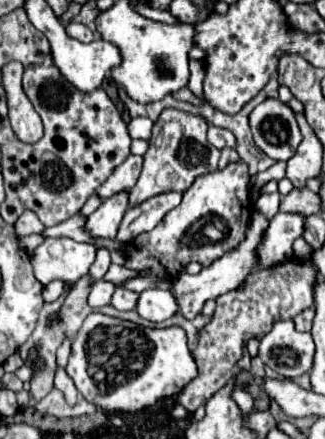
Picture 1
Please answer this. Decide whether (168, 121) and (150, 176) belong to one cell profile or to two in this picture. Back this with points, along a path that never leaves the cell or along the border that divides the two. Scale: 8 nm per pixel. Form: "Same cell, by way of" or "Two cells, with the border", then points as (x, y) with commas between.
Same cell, by way of (163, 149)

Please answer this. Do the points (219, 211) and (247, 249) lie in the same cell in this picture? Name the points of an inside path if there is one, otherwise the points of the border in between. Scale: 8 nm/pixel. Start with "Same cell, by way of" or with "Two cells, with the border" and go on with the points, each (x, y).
Two cells, with the border (203, 267), (208, 267), (225, 253), (231, 252), (245, 238), (247, 225), (249, 224), (249, 218), (253, 209)

